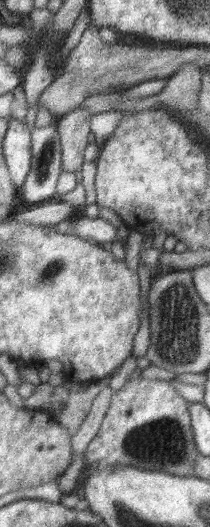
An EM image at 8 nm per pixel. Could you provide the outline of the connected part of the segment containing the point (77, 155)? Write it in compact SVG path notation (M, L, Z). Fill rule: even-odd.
M77 108L69 115L59 119L59 131L62 133L65 172L77 172L85 166L85 158L87 158L87 146L91 143L93 128L91 128L91 120L93 120L95 112L87 110L87 108Z

